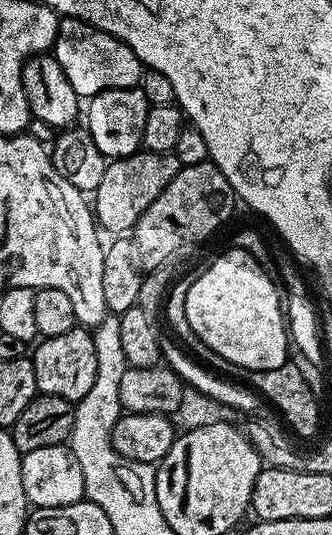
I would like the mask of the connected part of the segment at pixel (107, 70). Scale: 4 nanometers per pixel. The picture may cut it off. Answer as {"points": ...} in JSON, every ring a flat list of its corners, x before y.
{"points":[[75,17,59,20,52,55,60,63,64,75,68,75,68,83,72,83,72,91,76,91,80,99,95,97,97,93,109,89,133,89,141,82,144,72,142,61,134,54,132,47]]}

